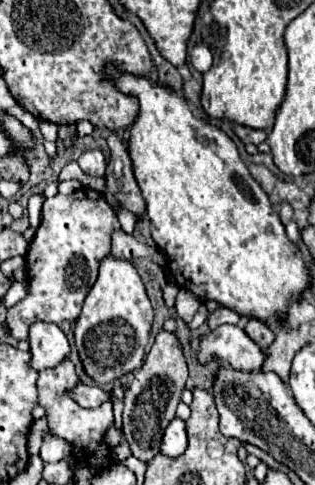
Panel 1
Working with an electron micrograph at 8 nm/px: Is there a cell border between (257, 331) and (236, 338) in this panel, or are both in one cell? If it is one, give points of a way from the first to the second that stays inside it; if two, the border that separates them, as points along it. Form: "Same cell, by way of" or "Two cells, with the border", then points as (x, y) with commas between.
Two cells, with the border (243, 326), (247, 336), (259, 348), (265, 350)

